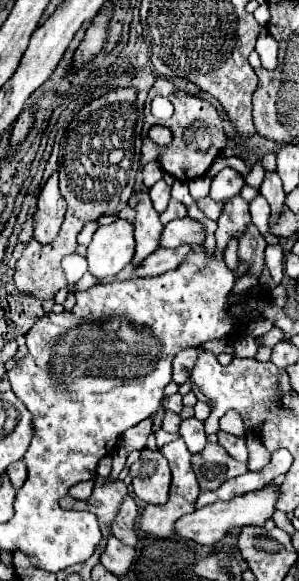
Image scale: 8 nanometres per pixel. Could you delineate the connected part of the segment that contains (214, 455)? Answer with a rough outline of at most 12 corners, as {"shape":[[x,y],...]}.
{"shape":[[219,444],[191,458],[201,490],[247,472]]}

